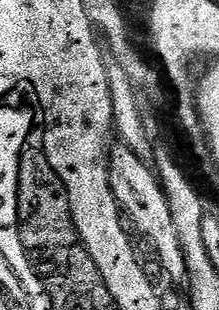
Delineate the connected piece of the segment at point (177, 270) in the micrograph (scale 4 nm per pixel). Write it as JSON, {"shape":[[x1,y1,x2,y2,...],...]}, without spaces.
{"shape":[[121,146,111,147,108,153,110,166,110,185,118,207,125,219,132,225,133,231,143,236,154,247,158,255,158,264,178,282,185,281,184,250,180,250,180,238,176,238,176,226,172,223,172,212,168,210,166,195,162,190,162,182,155,169,147,161,142,160,132,150]]}

